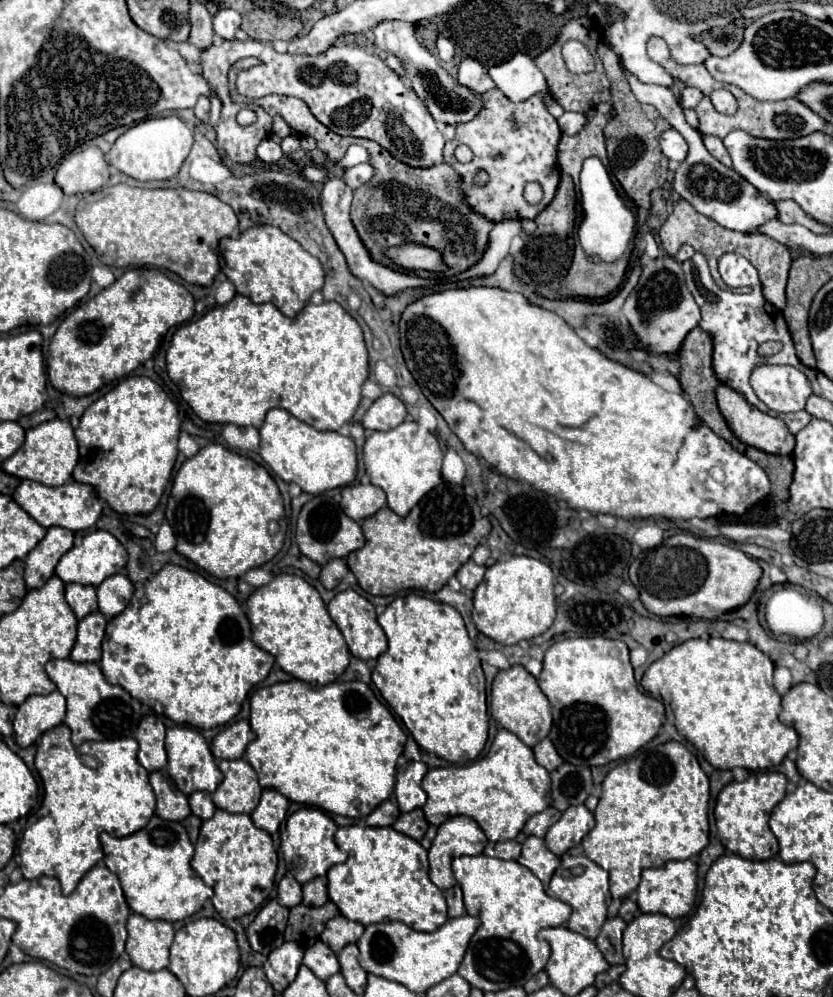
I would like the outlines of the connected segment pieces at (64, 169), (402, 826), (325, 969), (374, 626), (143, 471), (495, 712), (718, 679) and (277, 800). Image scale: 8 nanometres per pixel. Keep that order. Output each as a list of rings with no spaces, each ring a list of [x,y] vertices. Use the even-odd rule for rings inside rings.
[[[87,146],[73,152],[61,162],[55,174],[55,182],[65,194],[89,194],[109,180],[109,162],[97,146]]]
[[[415,808],[415,810],[407,812],[407,814],[401,814],[401,816],[395,820],[395,824],[393,824],[393,828],[395,828],[397,832],[407,834],[407,836],[411,836],[411,838],[415,838],[415,840],[421,840],[421,838],[423,838],[423,834],[427,832],[427,826],[429,826],[429,824],[427,824],[421,808]]]
[[[317,940],[313,946],[309,946],[305,950],[302,964],[321,980],[327,980],[329,976],[339,972],[339,960],[337,960],[335,952],[331,952],[331,948],[321,940]]]
[[[343,590],[327,604],[327,608],[329,608],[333,622],[337,624],[337,628],[345,636],[345,642],[355,658],[375,660],[379,654],[383,654],[387,650],[387,636],[385,636],[383,628],[379,628],[379,624],[377,624],[375,606],[367,598],[363,598],[355,590]]]
[[[145,376],[121,380],[83,412],[81,424],[75,430],[79,460],[91,476],[89,484],[101,496],[111,498],[125,514],[149,514],[155,510],[171,478],[180,431],[177,406],[159,384]]]
[[[511,666],[507,670],[499,670],[499,674],[495,676],[493,686],[491,686],[489,714],[505,730],[519,736],[531,748],[549,734],[553,724],[551,706],[549,706],[547,696],[541,692],[537,680],[523,666]]]
[[[701,638],[687,640],[671,648],[661,660],[653,662],[643,674],[641,686],[652,696],[670,702],[677,732],[683,734],[715,768],[731,770],[741,766],[747,770],[767,770],[779,766],[787,752],[797,748],[797,732],[779,720],[781,696],[773,688],[773,662],[749,642],[725,638],[717,638],[717,642]]]
[[[263,790],[259,806],[251,812],[251,820],[257,828],[273,834],[279,830],[279,824],[285,820],[289,808],[289,798],[277,790]]]

